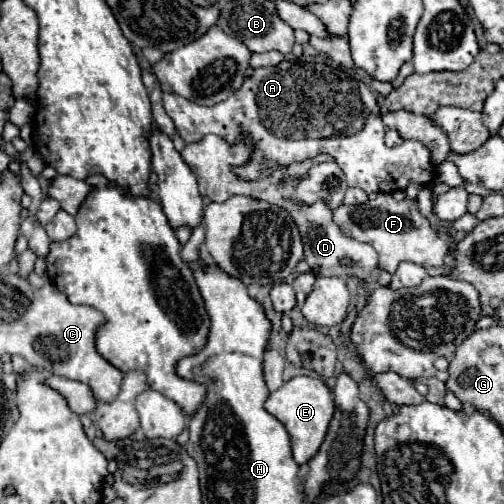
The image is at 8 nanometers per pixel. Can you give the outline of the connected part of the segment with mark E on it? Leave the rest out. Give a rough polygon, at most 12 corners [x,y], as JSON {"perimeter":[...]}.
{"perimeter":[[292,377],[264,407],[284,423],[294,461],[316,455],[334,415],[322,379]]}

